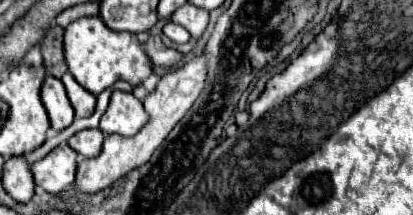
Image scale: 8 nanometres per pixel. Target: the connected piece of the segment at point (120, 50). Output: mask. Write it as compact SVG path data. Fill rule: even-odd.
M100 16L80 18L70 26L66 26L64 56L66 56L68 72L74 76L74 80L96 96L118 80L126 80L132 86L138 86L152 74L150 58L146 58L142 46L128 32L110 30Z

